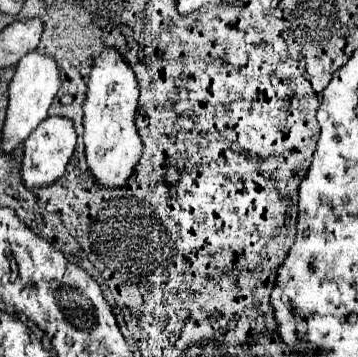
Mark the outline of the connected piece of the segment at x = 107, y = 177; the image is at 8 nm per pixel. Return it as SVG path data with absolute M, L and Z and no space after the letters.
M105 48L93 58L93 68L87 80L87 98L83 104L85 118L85 154L87 164L101 188L121 188L133 174L141 154L141 138L135 130L135 110L139 84L131 66L119 50Z

